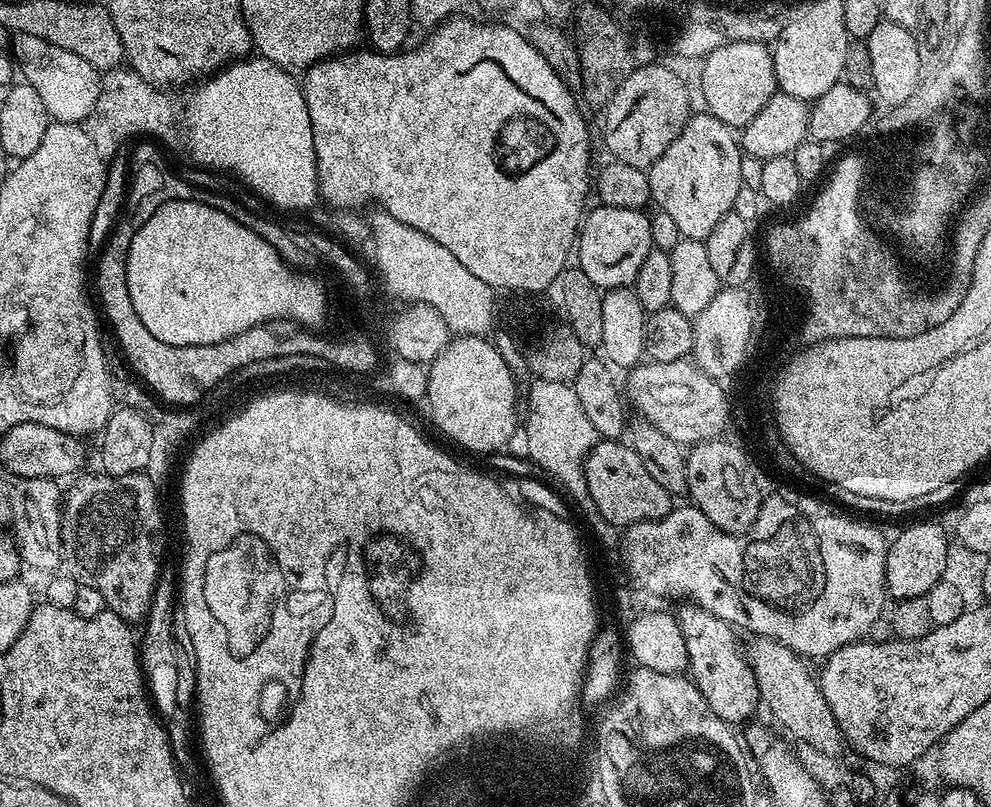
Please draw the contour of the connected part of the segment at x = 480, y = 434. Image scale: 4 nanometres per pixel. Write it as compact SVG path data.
M461 336L449 339L448 345L427 365L428 394L432 420L444 436L461 444L468 452L496 454L518 432L516 384L510 366L502 362L495 343L484 336Z

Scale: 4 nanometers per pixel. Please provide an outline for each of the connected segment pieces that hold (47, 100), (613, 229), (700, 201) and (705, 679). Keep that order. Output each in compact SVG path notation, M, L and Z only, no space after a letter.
M15 34L10 40L10 52L15 63L24 71L23 79L38 90L42 106L46 106L49 117L61 124L80 124L88 119L95 110L100 92L101 73L90 62L62 50L62 46L50 46L42 38L33 38L30 34Z
M605 209L588 220L581 241L581 260L585 271L600 284L616 284L619 288L635 285L638 270L652 252L650 222L643 211L639 213Z
M705 110L688 117L678 138L666 146L666 154L647 169L651 203L670 214L683 239L707 240L712 227L733 211L738 192L744 186L741 155L737 133Z
M688 602L683 607L684 609L678 612L678 619L682 638L686 642L687 671L692 683L700 691L702 698L706 698L710 710L718 714L718 718L733 726L751 721L755 717L752 715L755 714L756 707L759 709L762 701L758 678L754 678L754 670L742 651L742 640L740 644L739 638L736 637L737 629L696 604Z

